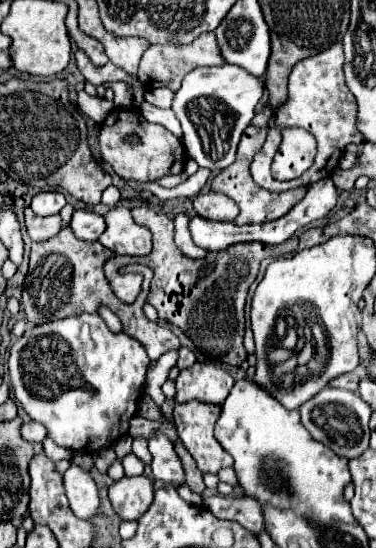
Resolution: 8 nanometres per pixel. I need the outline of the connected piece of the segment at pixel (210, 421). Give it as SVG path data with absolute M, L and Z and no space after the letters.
M188 401L188 403L176 403L174 405L174 425L178 431L180 441L190 451L190 455L196 459L198 469L202 473L218 473L224 467L232 467L232 457L222 449L222 445L214 437L214 423L220 415L220 405L214 403L202 403L202 401Z

